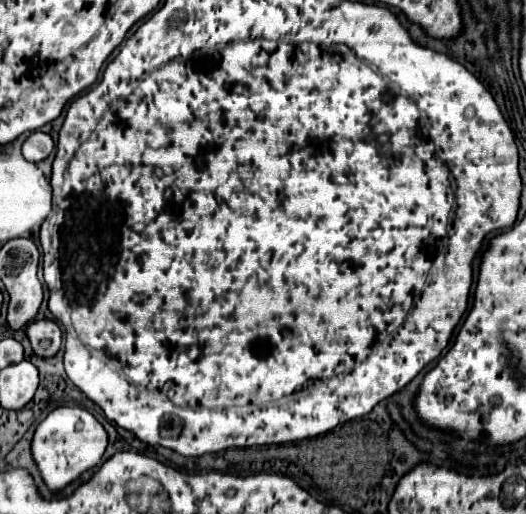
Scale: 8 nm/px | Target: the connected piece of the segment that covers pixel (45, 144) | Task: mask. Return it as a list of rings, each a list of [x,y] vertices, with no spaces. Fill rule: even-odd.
[[[33,131],[29,139],[23,143],[23,155],[33,163],[47,159],[51,151],[53,151],[53,139],[43,131]]]

